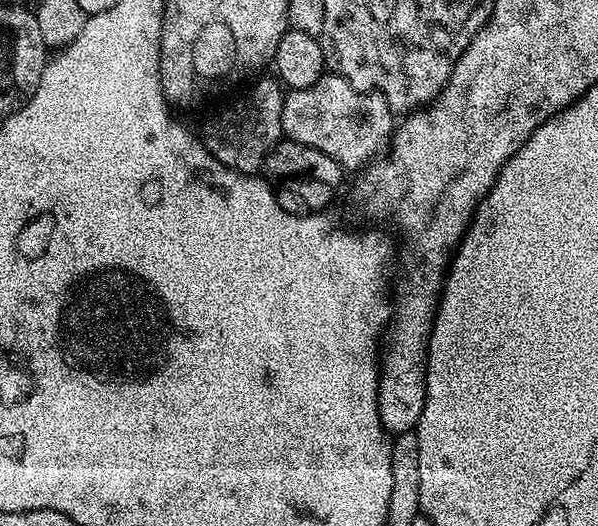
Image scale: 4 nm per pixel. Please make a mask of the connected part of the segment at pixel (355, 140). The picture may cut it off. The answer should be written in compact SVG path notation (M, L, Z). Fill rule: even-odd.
M327 72L309 88L286 91L281 124L290 141L309 144L309 148L333 156L344 171L359 172L388 149L397 122L391 105L380 94L363 94L338 74Z

